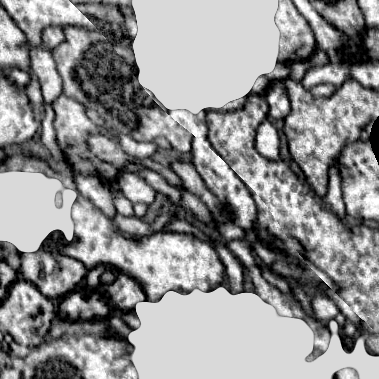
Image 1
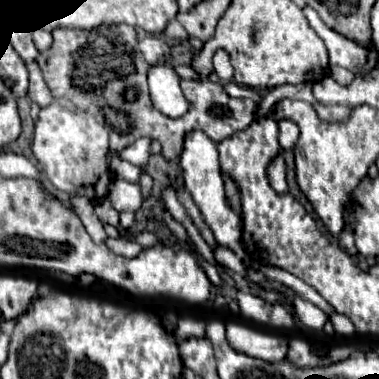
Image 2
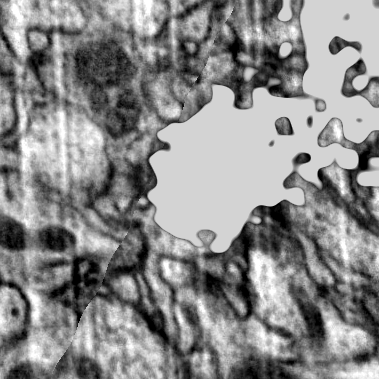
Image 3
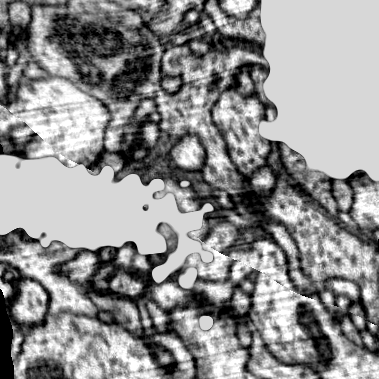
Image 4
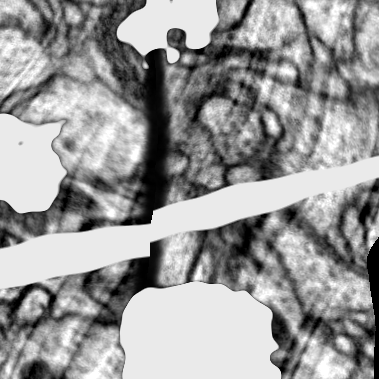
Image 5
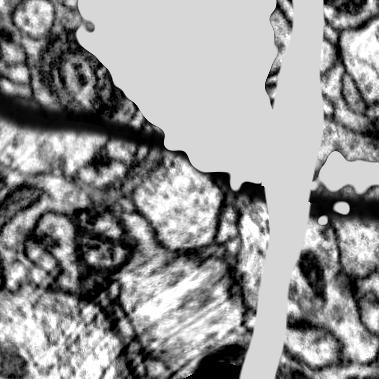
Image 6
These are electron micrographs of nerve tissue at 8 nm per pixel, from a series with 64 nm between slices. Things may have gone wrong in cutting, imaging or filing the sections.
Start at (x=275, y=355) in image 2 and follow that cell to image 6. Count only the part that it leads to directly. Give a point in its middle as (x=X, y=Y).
(x=313, y=349)

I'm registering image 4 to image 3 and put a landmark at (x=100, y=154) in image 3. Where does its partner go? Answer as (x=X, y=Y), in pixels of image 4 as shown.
(x=92, y=123)

